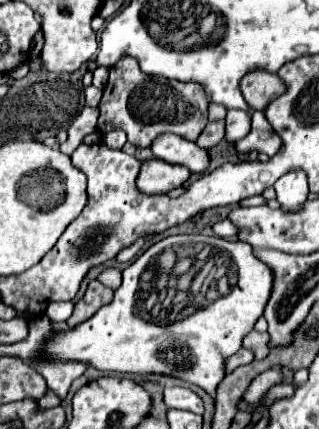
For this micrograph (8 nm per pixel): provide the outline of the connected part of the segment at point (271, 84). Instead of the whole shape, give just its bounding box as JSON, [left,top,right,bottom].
[240,70,286,110]

